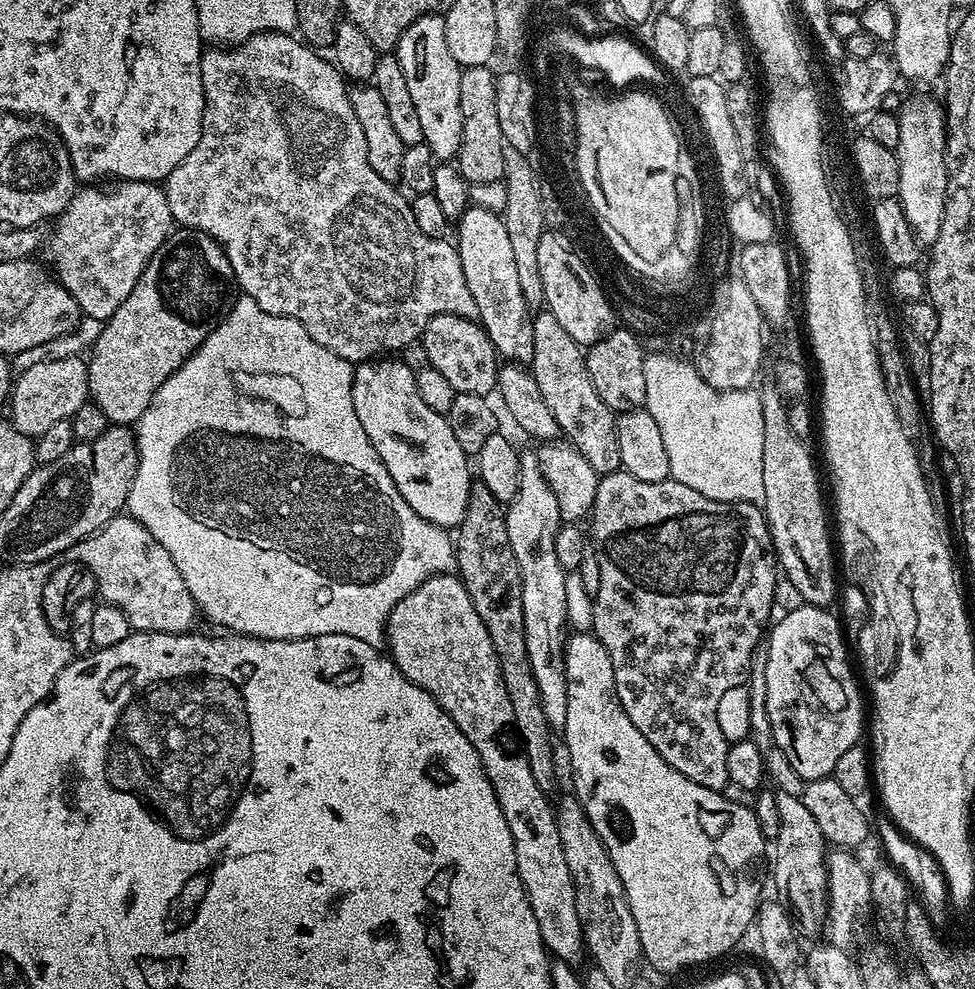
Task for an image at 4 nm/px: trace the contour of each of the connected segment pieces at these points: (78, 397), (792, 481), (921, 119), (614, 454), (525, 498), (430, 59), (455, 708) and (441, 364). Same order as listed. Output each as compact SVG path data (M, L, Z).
M80 356L58 358L50 362L38 362L38 366L25 368L15 377L10 395L10 409L12 408L10 422L22 434L35 438L46 434L46 430L50 430L50 426L55 426L57 422L71 420L78 408L89 400L88 366Z
M769 386L769 388L761 387L759 389L760 401L762 402L762 486L764 487L764 498L762 501L762 507L764 510L764 516L768 520L768 529L772 535L772 546L777 556L777 563L785 576L785 579L793 583L798 589L798 594L802 595L805 603L818 605L820 607L831 607L832 602L836 596L836 576L838 580L838 572L836 569L836 554L834 551L834 536L830 531L830 512L824 509L824 496L820 493L820 476L816 473L816 464L812 461L812 456L808 453L808 448L803 444L801 433L795 432L790 426L788 421L788 404L785 397L781 396L779 391L775 387Z
M928 96L910 99L899 113L902 138L898 138L895 148L898 158L898 199L910 222L912 232L921 245L931 246L938 238L948 197L948 125L946 108L943 103Z
M540 310L532 317L534 326L534 358L531 370L534 382L538 382L546 406L558 421L563 439L572 444L594 466L599 476L621 471L622 453L618 450L618 434L616 433L617 413L610 411L606 402L598 398L598 390L594 390L594 382L590 382L590 374L584 361L585 349L566 334L566 329L559 324L558 318L547 310Z
M521 451L519 455L518 494L514 494L514 498L506 506L506 531L521 572L526 650L530 666L547 722L553 731L560 732L563 731L566 722L568 697L564 654L568 626L565 588L567 573L555 556L554 538L562 521L558 510L558 498L554 498L554 490L550 490L546 478L542 478L535 451Z
M433 14L415 20L400 35L394 54L398 58L398 66L402 66L406 87L409 88L414 106L418 110L424 143L430 146L433 157L437 161L451 161L459 153L462 142L462 126L464 125L460 101L462 69L458 62L454 62L450 49L446 47L443 15Z
M431 576L426 582L410 590L410 594L406 594L406 598L402 598L402 602L398 602L398 606L394 606L394 610L388 615L386 648L400 673L419 688L425 688L436 699L438 706L442 706L442 710L446 710L446 714L454 718L458 730L462 730L462 734L470 738L474 750L478 750L478 758L486 770L486 778L490 786L494 786L498 806L502 806L502 814L506 814L506 826L510 826L510 834L514 838L518 878L528 895L530 910L534 910L538 934L542 934L544 947L555 959L573 966L579 965L579 960L585 959L586 956L584 931L578 918L578 906L574 902L574 878L570 878L570 866L566 866L566 854L562 854L562 838L558 838L554 804L553 801L548 801L549 797L538 788L538 783L534 782L513 727L510 697L506 694L506 685L502 680L494 643L490 640L490 634L487 633L482 619L474 610L474 603L471 602L470 594L467 593L460 576Z
M438 314L434 318L430 318L422 342L426 346L430 367L438 370L438 374L444 375L446 382L450 382L450 386L456 393L465 392L466 394L491 397L497 391L496 370L498 357L496 348L490 342L486 330L475 319L466 316L455 316L454 314Z

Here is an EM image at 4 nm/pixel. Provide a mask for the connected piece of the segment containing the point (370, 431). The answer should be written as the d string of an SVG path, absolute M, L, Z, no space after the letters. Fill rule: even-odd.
M400 358L363 361L355 365L352 374L352 397L354 414L358 414L366 438L370 438L410 510L445 530L460 525L474 483L470 456L458 446L458 438L454 438L447 416L430 410L430 406L422 402L416 373Z

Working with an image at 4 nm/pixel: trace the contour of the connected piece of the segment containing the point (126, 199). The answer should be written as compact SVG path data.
M122 180L113 185L113 188L81 187L72 195L67 208L55 217L51 225L52 233L49 236L47 233L46 236L46 248L52 251L50 268L56 279L72 295L74 302L78 302L81 313L87 319L101 322L110 319L114 310L118 310L126 298L130 298L130 290L134 290L142 270L146 270L150 258L174 232L170 206L159 183L150 180Z

